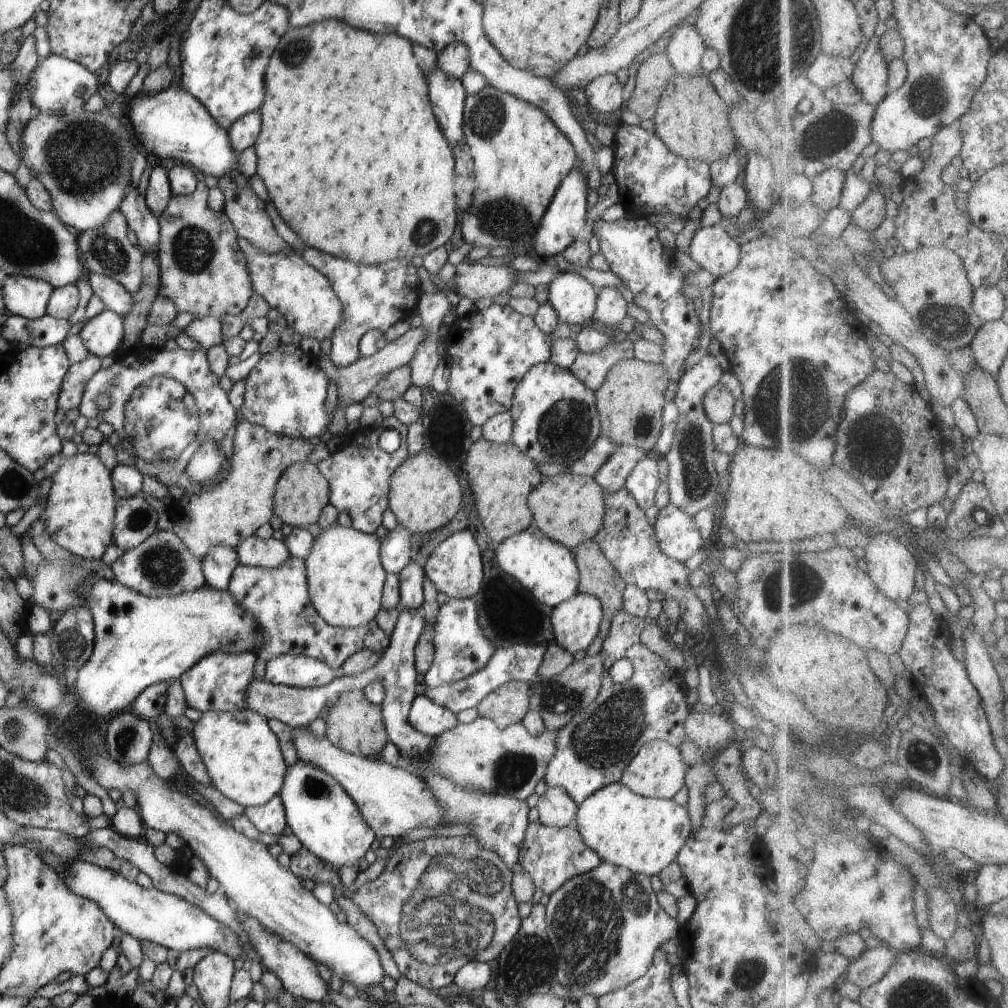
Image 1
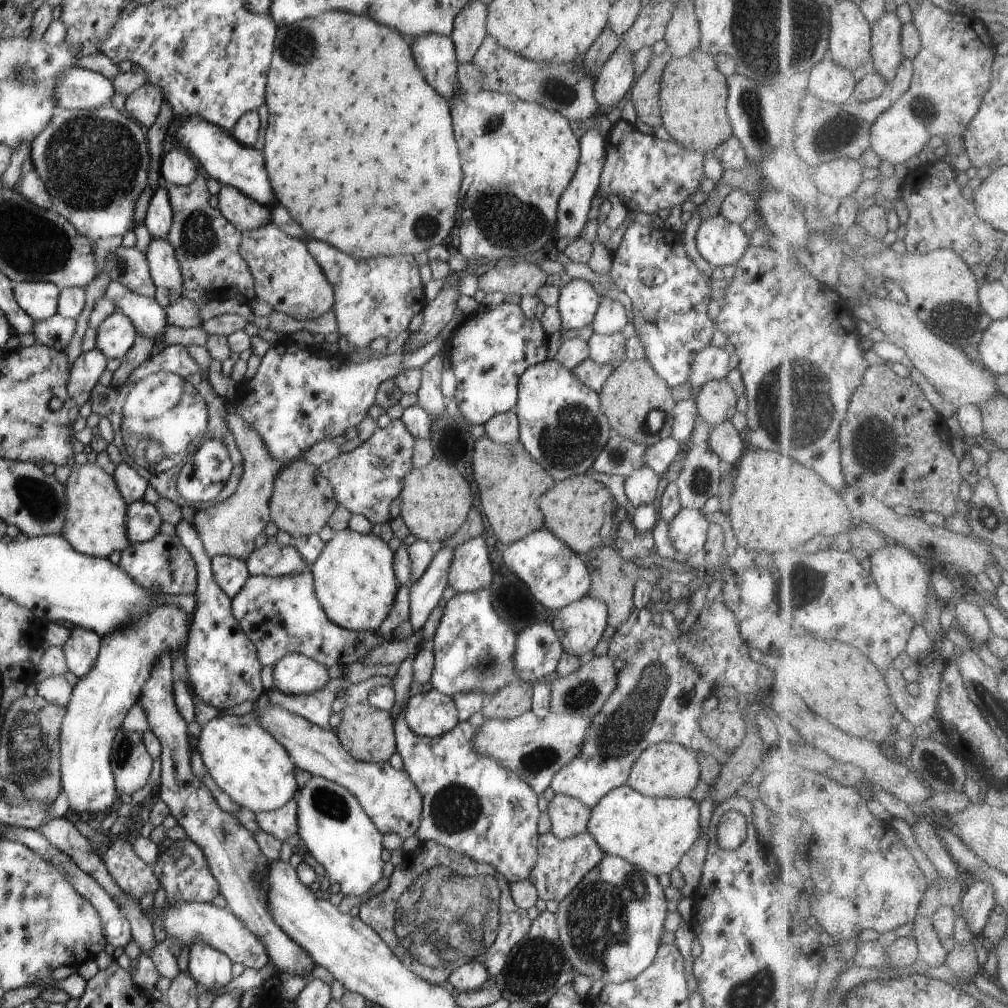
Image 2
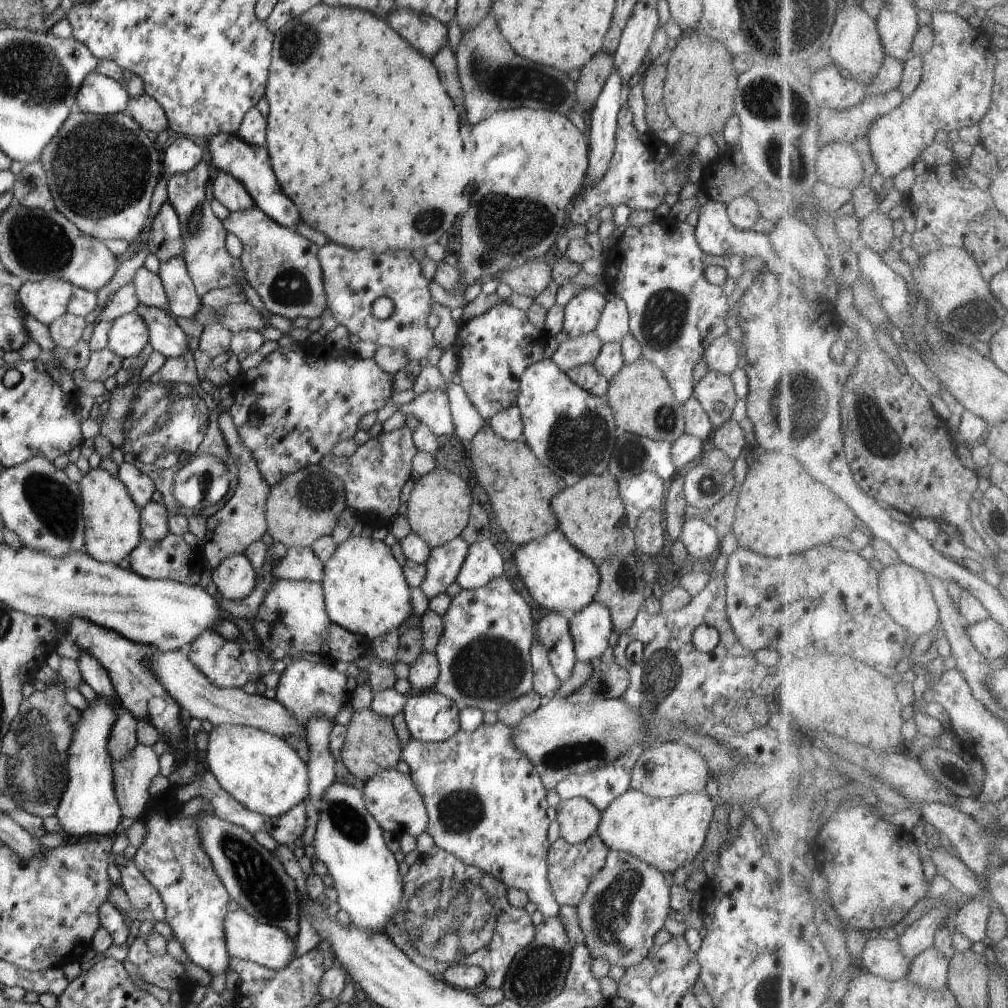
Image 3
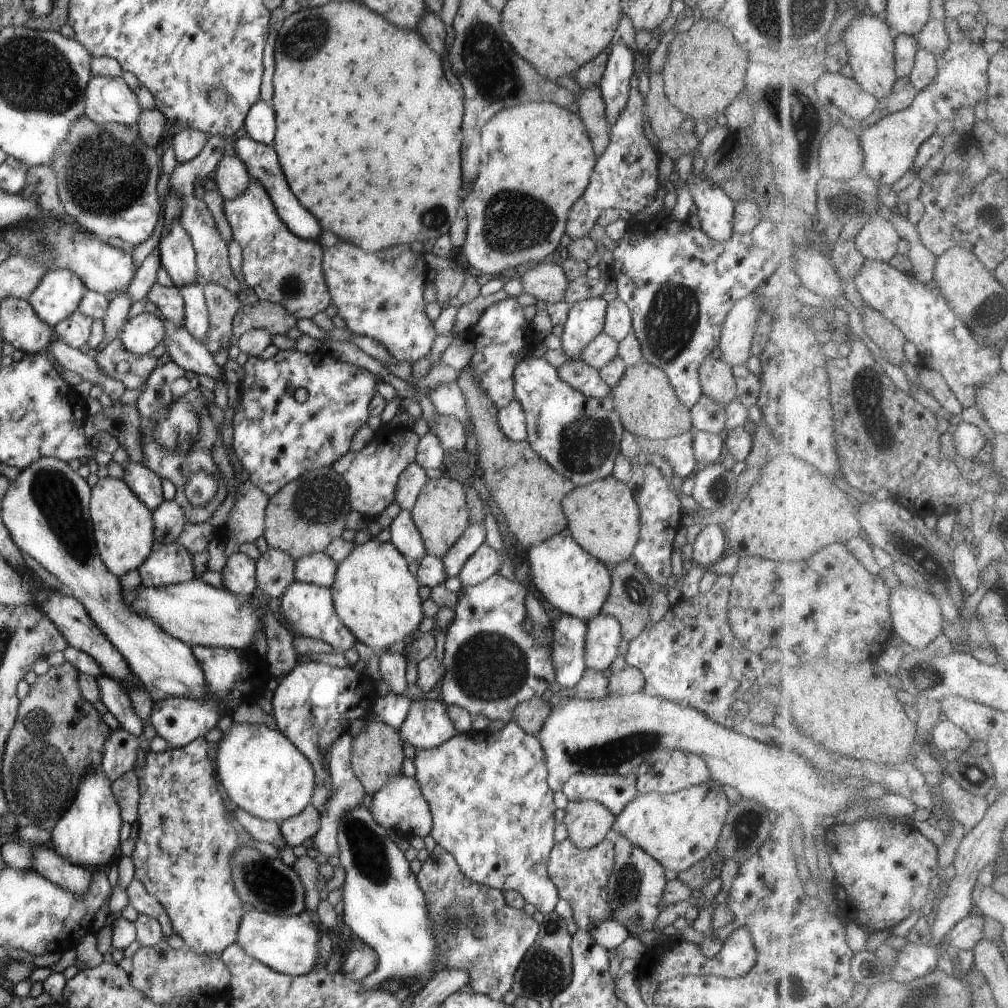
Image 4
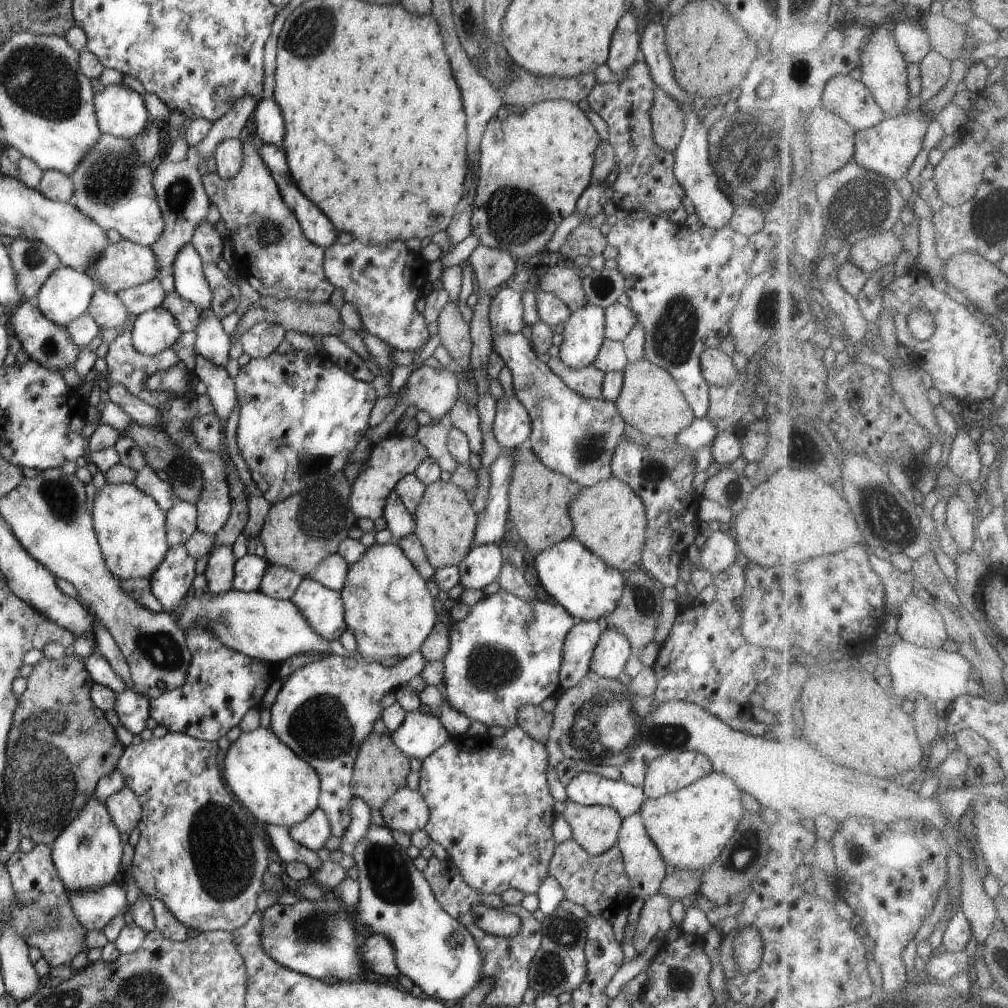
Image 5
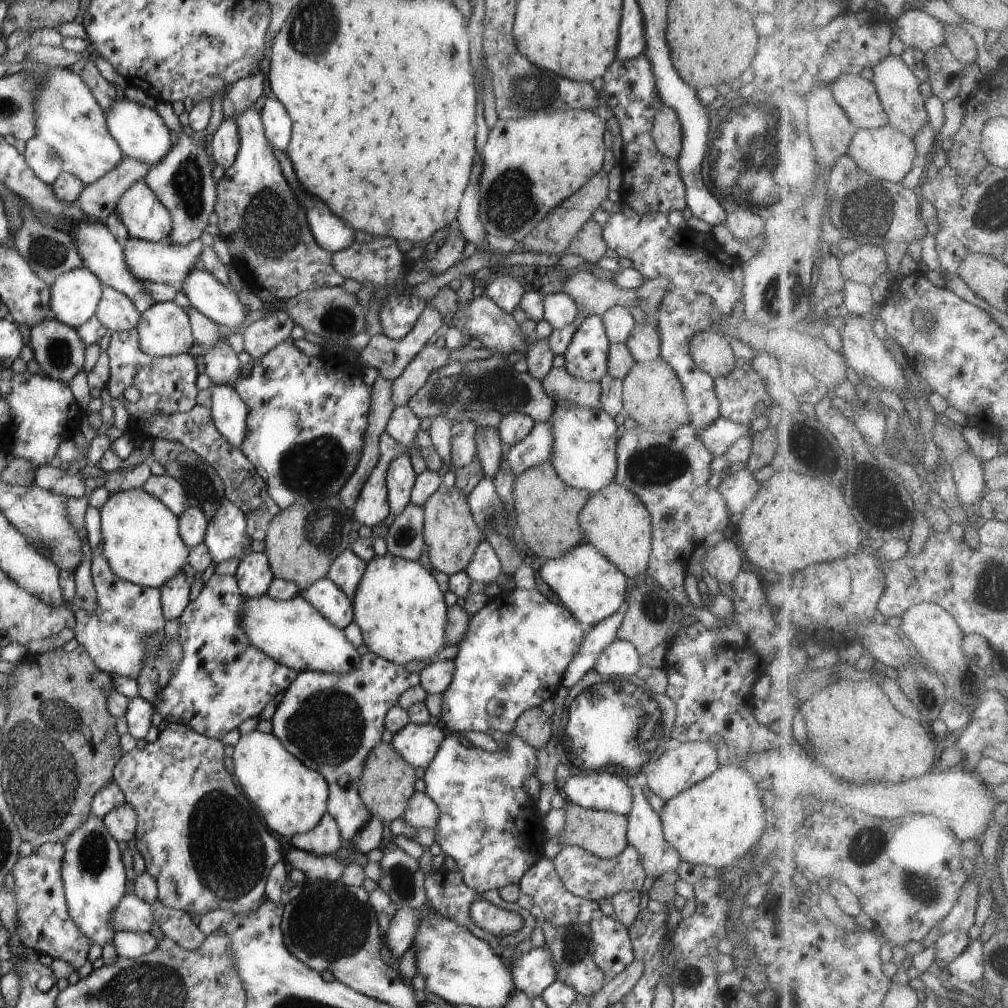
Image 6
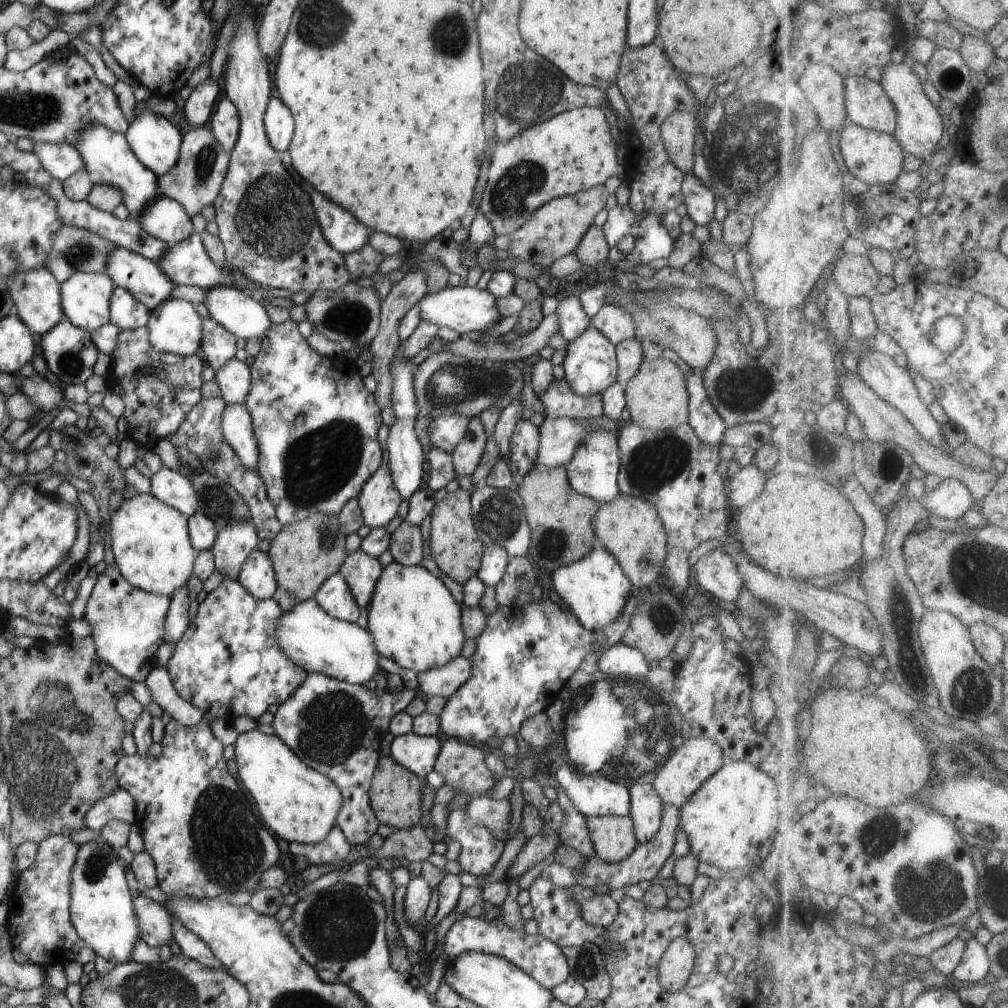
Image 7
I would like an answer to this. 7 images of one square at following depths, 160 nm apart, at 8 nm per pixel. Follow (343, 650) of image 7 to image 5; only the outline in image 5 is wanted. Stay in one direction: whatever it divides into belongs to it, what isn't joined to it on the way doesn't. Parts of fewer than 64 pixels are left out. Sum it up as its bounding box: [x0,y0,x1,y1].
[168,588,329,668]

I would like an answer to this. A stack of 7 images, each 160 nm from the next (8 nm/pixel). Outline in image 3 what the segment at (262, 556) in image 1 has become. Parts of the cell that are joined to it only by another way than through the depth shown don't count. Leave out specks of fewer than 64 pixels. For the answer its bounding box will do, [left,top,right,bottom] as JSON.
[276,547,324,583]

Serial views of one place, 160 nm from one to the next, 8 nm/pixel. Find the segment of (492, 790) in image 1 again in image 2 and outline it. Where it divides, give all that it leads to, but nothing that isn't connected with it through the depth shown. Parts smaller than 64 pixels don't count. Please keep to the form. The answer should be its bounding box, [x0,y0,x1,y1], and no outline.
[473,710,591,795]

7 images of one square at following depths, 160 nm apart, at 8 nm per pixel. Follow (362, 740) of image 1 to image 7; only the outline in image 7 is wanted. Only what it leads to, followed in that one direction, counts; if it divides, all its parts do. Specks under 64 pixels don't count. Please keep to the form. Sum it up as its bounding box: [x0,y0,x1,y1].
[369,755,421,829]

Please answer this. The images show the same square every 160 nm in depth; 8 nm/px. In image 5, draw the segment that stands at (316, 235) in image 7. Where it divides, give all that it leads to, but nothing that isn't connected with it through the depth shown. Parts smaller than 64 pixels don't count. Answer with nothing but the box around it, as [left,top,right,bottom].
[201,138,334,303]

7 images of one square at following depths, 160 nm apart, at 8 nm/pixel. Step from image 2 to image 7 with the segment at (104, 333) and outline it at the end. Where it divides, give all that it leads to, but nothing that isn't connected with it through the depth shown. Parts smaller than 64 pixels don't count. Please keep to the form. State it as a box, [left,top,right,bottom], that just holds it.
[145,298,202,357]

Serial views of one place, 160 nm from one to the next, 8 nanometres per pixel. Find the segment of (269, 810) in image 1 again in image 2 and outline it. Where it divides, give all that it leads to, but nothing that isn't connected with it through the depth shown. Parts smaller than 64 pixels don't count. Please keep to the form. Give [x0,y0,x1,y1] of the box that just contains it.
[255,797,298,842]

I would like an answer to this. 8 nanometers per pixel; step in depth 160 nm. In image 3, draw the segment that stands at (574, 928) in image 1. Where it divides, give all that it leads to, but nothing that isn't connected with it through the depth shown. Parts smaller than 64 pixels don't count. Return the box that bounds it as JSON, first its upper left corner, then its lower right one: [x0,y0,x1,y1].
[577,851,670,969]

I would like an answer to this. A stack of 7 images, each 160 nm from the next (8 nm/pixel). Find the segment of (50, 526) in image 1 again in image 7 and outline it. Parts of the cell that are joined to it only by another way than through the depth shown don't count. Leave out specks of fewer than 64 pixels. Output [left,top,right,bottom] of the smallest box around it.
[109,493,199,596]

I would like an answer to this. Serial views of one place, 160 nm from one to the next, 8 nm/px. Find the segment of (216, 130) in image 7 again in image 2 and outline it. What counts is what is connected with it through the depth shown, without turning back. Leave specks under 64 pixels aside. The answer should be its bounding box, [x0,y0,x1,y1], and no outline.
[217,185,272,230]

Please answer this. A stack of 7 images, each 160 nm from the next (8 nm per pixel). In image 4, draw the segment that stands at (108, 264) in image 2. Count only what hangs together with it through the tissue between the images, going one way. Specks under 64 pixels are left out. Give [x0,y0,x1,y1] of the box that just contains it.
[147,282,185,327]

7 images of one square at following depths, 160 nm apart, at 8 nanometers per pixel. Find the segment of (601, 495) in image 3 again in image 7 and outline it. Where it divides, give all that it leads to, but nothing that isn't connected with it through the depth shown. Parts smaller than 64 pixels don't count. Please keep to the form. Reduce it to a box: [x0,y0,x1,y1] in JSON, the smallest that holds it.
[593,492,667,589]

